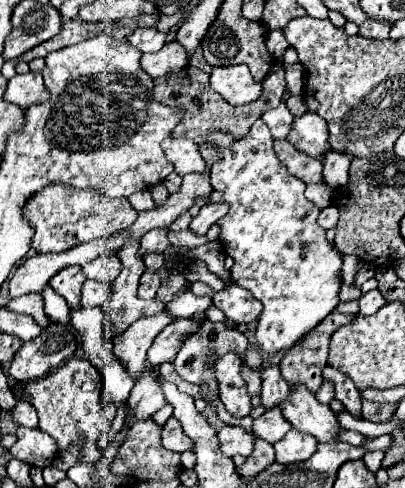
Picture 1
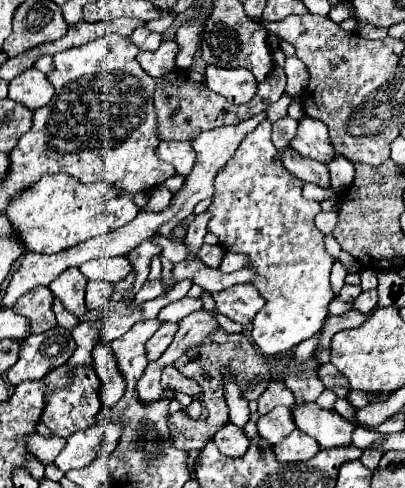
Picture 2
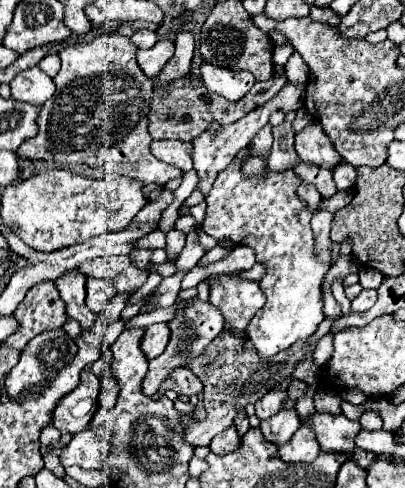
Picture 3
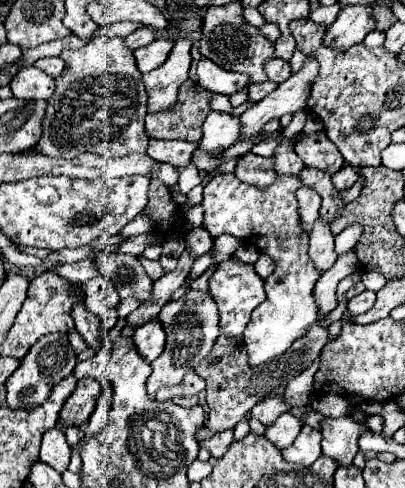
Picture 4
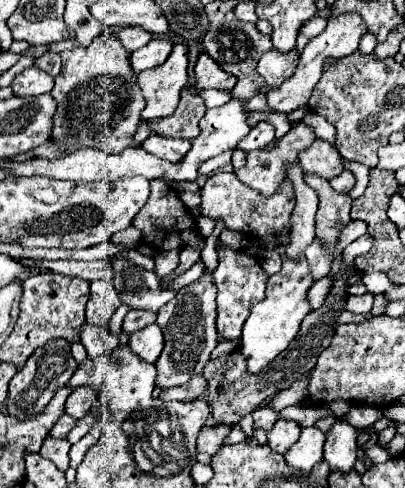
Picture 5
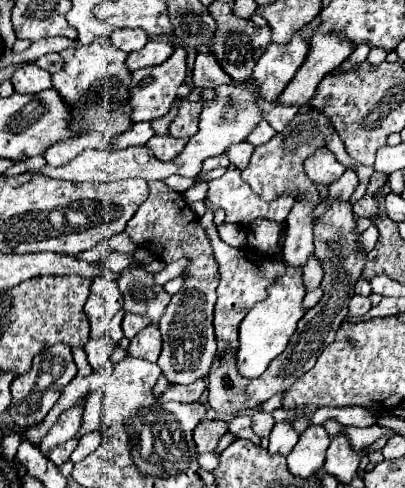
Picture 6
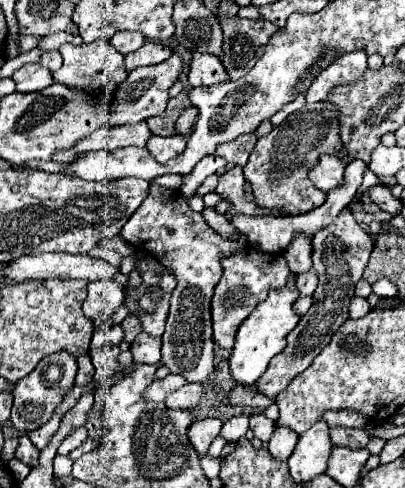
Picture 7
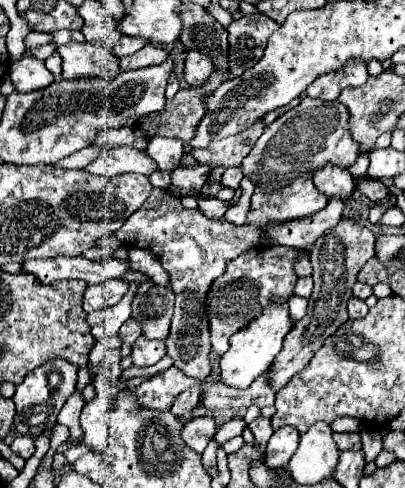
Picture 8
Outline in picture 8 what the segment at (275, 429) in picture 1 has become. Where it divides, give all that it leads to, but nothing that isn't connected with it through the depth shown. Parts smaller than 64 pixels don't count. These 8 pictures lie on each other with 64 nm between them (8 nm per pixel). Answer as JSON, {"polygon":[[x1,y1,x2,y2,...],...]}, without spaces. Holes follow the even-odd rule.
{"polygon":[[282,426,280,430,276,430,268,440,266,464,270,468,284,468,298,448,298,440,300,440,300,434,292,426]]}

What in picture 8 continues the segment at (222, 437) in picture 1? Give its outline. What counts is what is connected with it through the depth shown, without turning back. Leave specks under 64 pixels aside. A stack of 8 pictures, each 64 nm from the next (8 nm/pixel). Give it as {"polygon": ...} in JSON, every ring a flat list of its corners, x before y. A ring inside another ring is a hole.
{"polygon":[[200,416,200,418,194,418,194,420,188,420,184,424,184,430,182,430,182,438,184,442,198,454,204,452,204,448,208,446,208,442,214,438,216,434,216,420,210,418,210,416]]}

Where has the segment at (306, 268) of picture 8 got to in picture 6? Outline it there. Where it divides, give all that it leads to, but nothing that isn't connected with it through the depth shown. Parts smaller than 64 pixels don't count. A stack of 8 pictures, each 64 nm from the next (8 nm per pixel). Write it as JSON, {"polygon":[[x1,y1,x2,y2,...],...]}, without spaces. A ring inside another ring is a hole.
{"polygon":[[298,200,290,210,290,216,286,220,286,240,282,246,282,256,290,266,304,266,308,256,314,252,314,208,316,204,308,204,308,200]]}

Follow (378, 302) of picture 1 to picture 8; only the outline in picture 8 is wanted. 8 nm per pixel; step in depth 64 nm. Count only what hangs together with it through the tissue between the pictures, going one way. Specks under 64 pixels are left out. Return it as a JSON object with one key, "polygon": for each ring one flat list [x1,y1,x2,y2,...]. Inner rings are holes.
{"polygon":[[354,298,348,302,348,314,350,314,350,320,356,320,356,318,364,318,368,314,368,306,364,300,360,298]]}

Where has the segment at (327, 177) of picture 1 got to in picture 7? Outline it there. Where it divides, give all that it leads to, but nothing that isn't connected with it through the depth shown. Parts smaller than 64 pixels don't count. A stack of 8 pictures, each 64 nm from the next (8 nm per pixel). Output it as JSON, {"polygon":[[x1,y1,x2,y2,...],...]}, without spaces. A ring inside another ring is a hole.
{"polygon":[[350,160,348,166,346,166,346,172,344,172,344,184,330,190,326,194,326,204,322,204,320,208,312,210,312,212,306,212,304,216,280,216,280,218,274,218,274,216,246,216,244,214,236,214,232,224,242,232,246,234,250,246,254,248,260,248,260,252,284,252,286,246,290,244,290,240,296,236,296,234,308,234,308,236,314,236,320,228,328,226,328,222,340,214,340,208,346,208,358,186,362,184,362,174,368,166,362,162,362,160]]}

